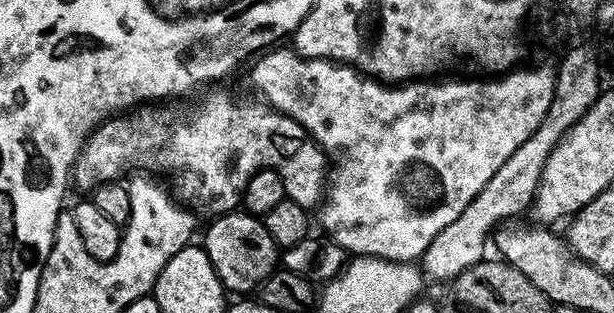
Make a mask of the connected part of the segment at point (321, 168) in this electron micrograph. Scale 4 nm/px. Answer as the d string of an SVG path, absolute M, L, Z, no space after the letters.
M216 92L213 96L206 97L204 104L190 109L185 116L156 116L152 109L155 107L152 106L137 106L127 114L114 115L98 124L88 136L87 142L81 146L70 173L71 183L85 190L94 189L99 184L111 184L119 181L120 175L131 164L136 170L147 170L152 174L173 172L176 177L173 178L171 187L175 199L197 209L204 208L208 218L215 218L233 211L241 203L246 182L250 182L254 173L263 168L273 168L286 186L287 199L298 202L298 206L303 208L315 209L326 195L326 177L330 172L329 161L328 164L324 161L324 149L308 135L301 124L282 115L263 99L255 99L235 104L230 97Z

